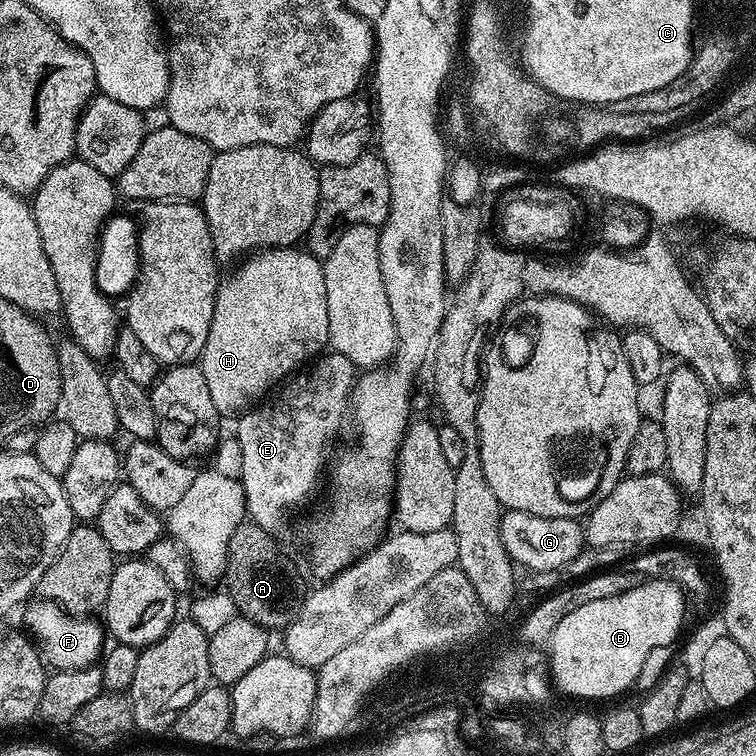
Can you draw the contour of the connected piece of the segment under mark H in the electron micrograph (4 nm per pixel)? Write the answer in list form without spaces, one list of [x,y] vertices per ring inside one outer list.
[[[299,247],[269,248],[257,250],[247,257],[248,260],[233,276],[223,277],[222,283],[216,289],[216,305],[210,322],[210,334],[206,338],[204,351],[198,357],[198,366],[202,370],[202,378],[206,378],[206,386],[210,390],[210,398],[221,414],[236,412],[243,414],[250,408],[255,408],[283,381],[293,375],[301,366],[307,365],[313,358],[321,355],[329,347],[328,315],[326,314],[326,282],[324,281],[324,265],[311,252]]]

